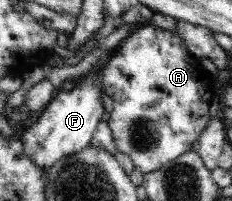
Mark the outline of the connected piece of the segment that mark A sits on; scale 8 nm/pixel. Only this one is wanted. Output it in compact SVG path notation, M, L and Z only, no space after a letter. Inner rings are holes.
M153 22L137 25L133 32L122 40L101 78L106 94L115 101L109 126L113 131L117 150L127 153L134 168L147 174L159 170L169 161L191 151L205 125L210 119L210 105L216 94L214 79L203 68L200 59L189 53L185 40L171 30L163 30Z

